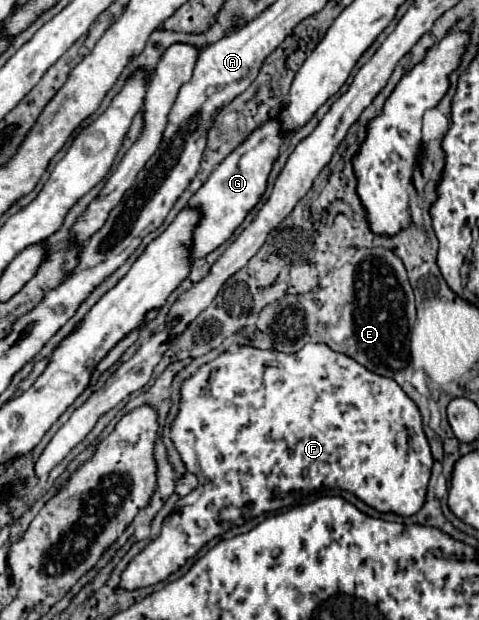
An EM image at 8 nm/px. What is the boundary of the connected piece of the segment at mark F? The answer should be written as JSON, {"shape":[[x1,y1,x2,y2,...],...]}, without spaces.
{"shape":[[304,345,298,353,286,355,286,353,274,353,274,351,262,351,262,349,254,349,254,347,240,347,238,353,222,353,218,359,202,365,188,381,184,381,182,385,182,401,180,401,180,411,178,417,172,425,172,441,186,465,188,471,192,471,198,477,198,487,182,497,176,505,176,511,164,521,162,525,162,533,158,539,150,541,146,545,146,549,142,553,138,553,126,567,126,571,122,573,122,587,124,589,140,589,140,587,148,587,148,585,156,585,158,581,164,581,170,573,178,571,186,559,194,557,210,539,224,535,230,529,230,523,220,521,218,511,224,505,230,503,246,503,246,519,250,517,258,517,262,513,272,513,278,511,282,507,292,505,294,501,300,499,300,491,302,497,306,493,312,493,316,489,322,487,324,479,328,479,328,485,338,485,344,491,354,493,360,501,364,501,366,505,374,507,380,513,396,513,402,517,414,515,426,499,426,485,430,479,430,469,432,469,432,455,430,455,430,447,426,441,426,435,422,431,422,417,418,407,414,405,414,401,410,401,410,397,400,389,400,385,394,379,386,379,386,377,378,377,376,373,370,373,366,367,358,365,354,359,342,355,342,353,334,353,330,347,326,345]]}

